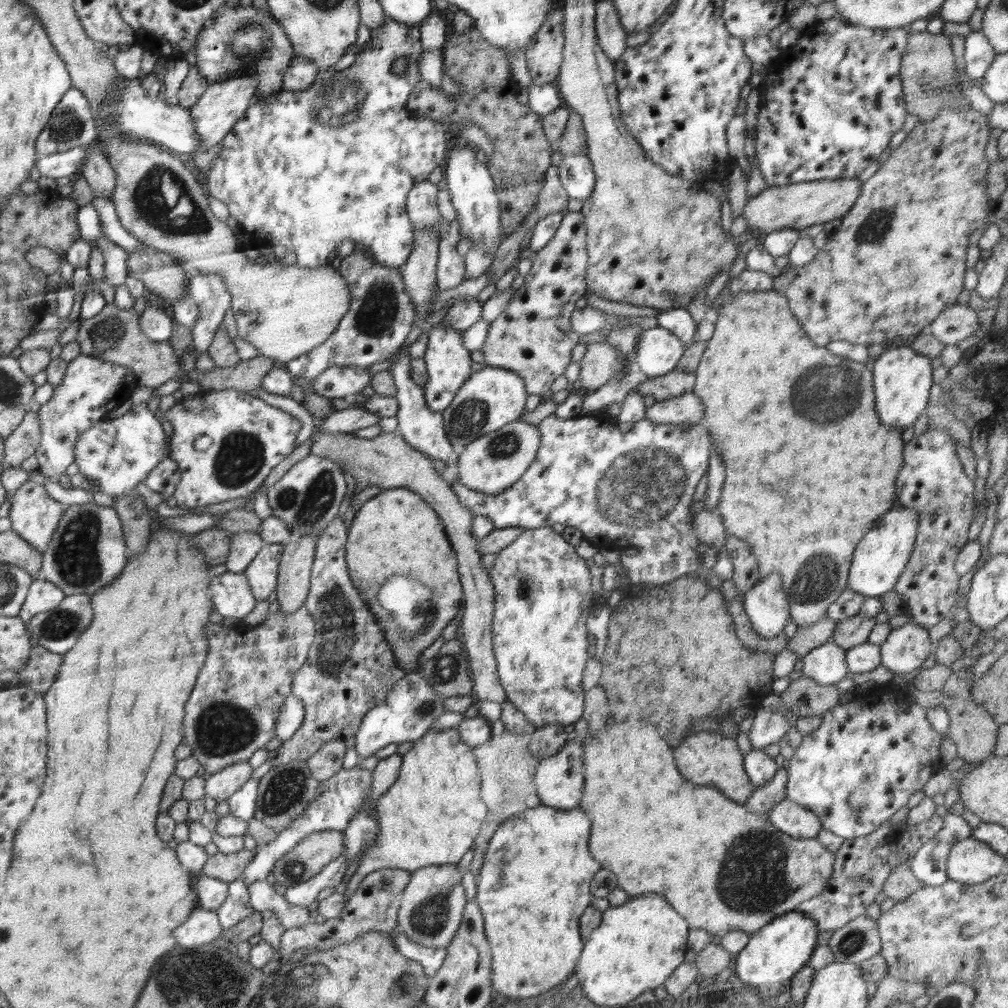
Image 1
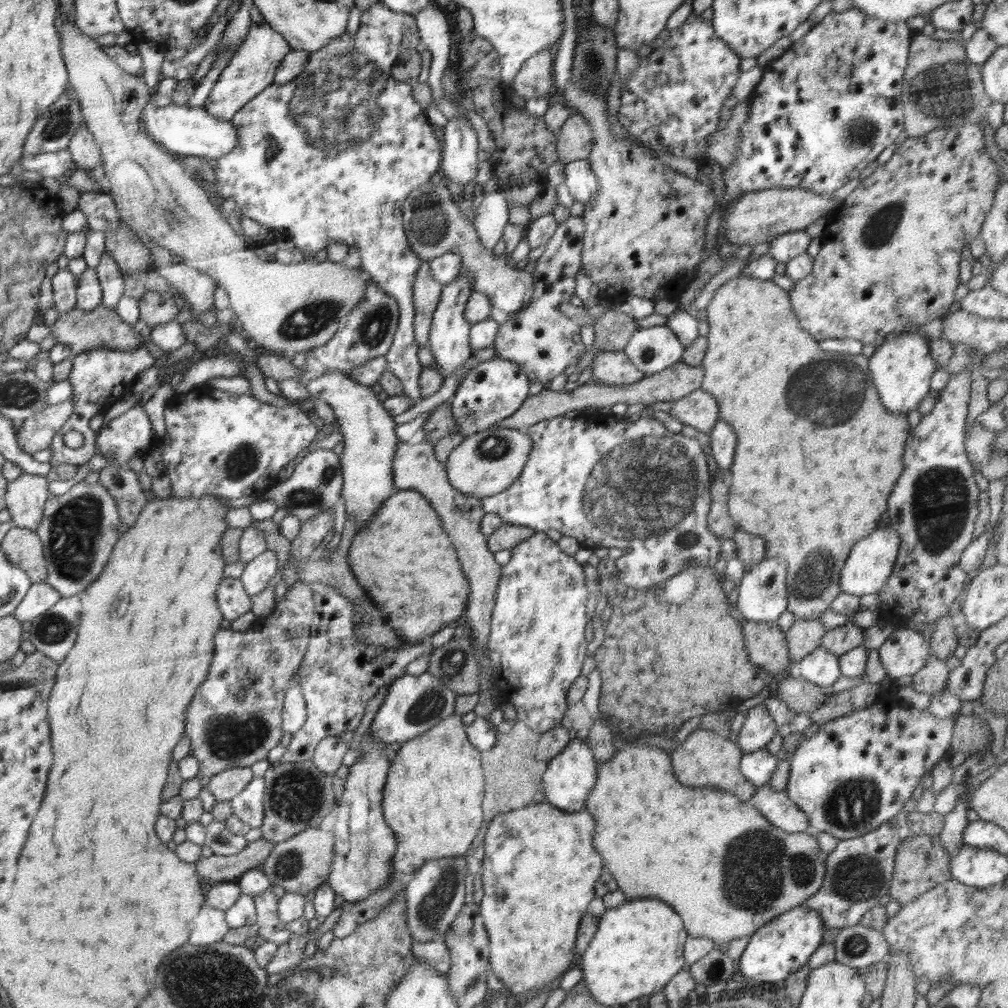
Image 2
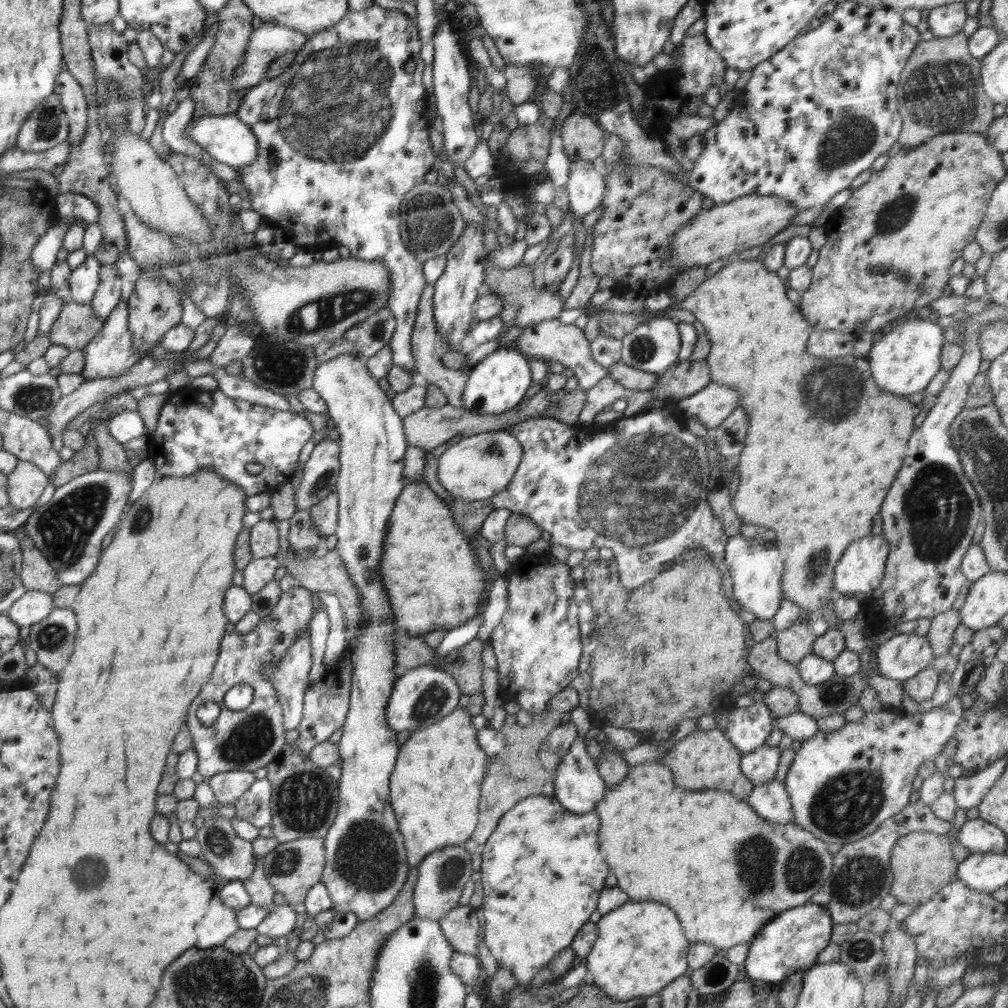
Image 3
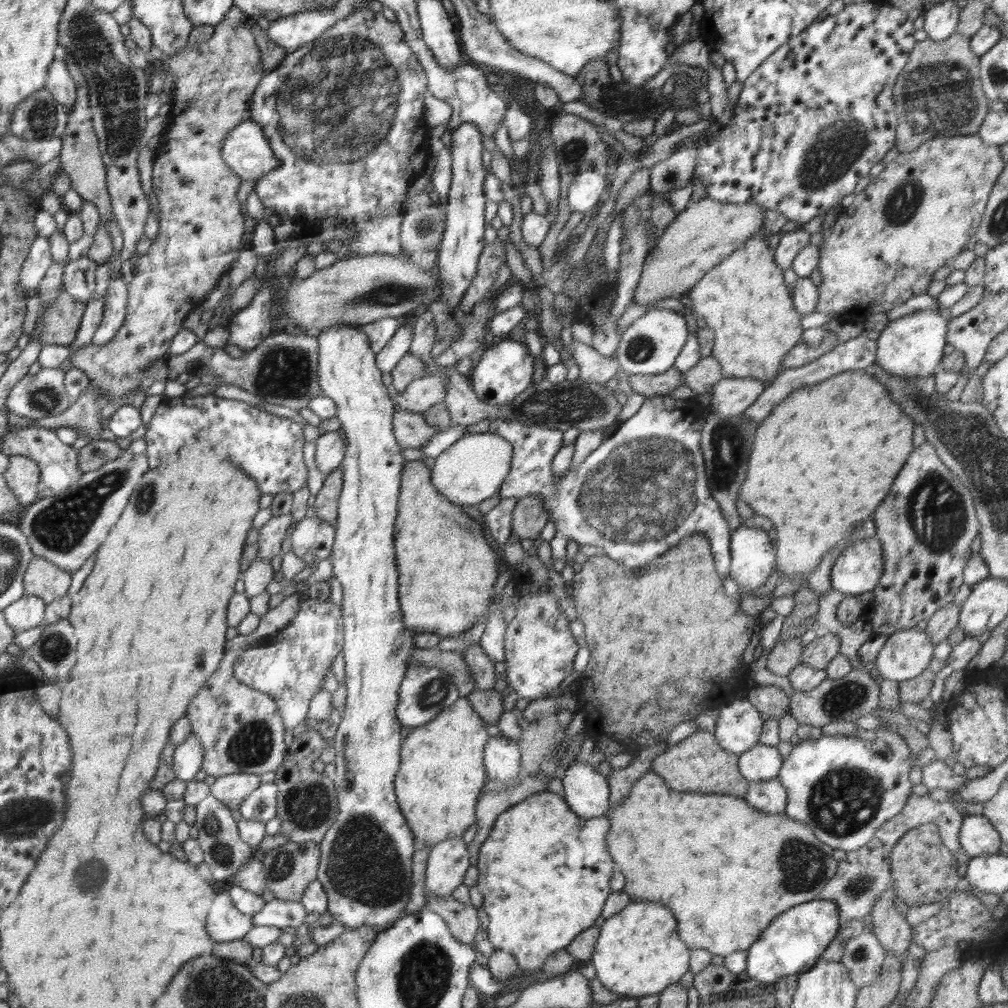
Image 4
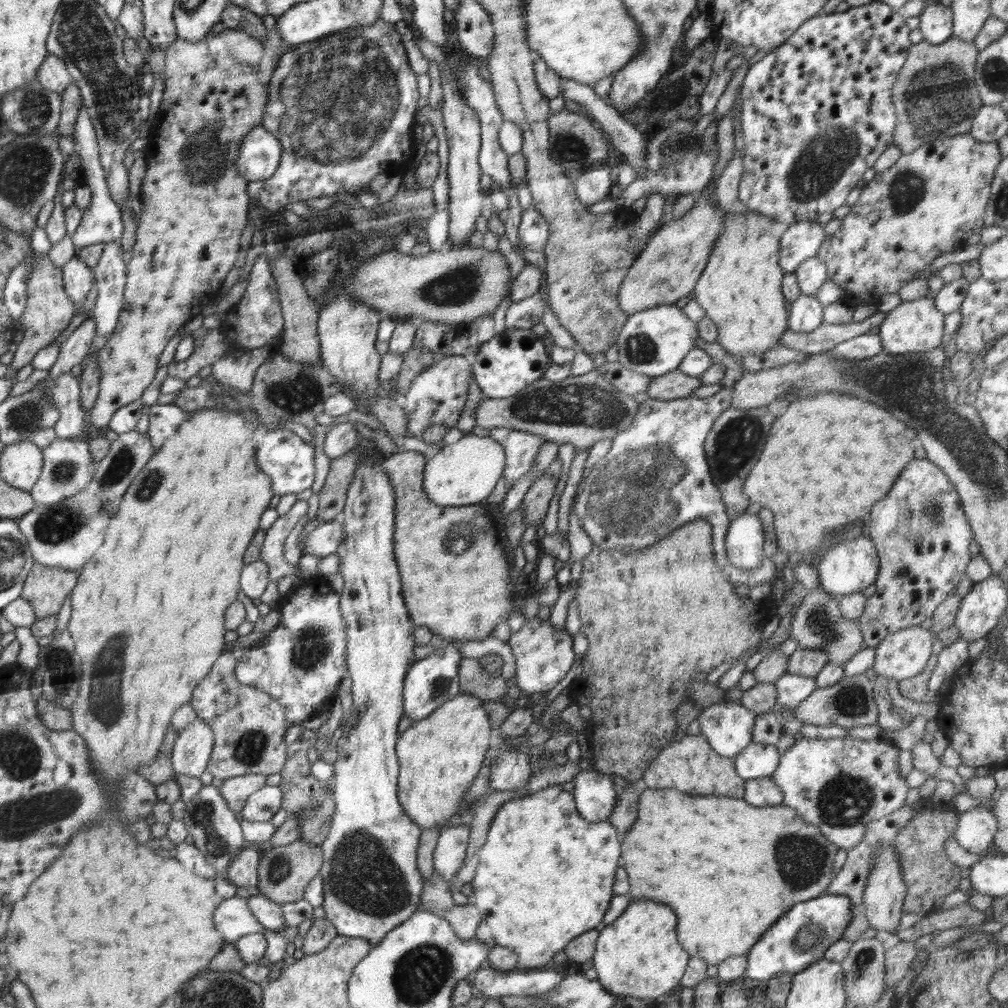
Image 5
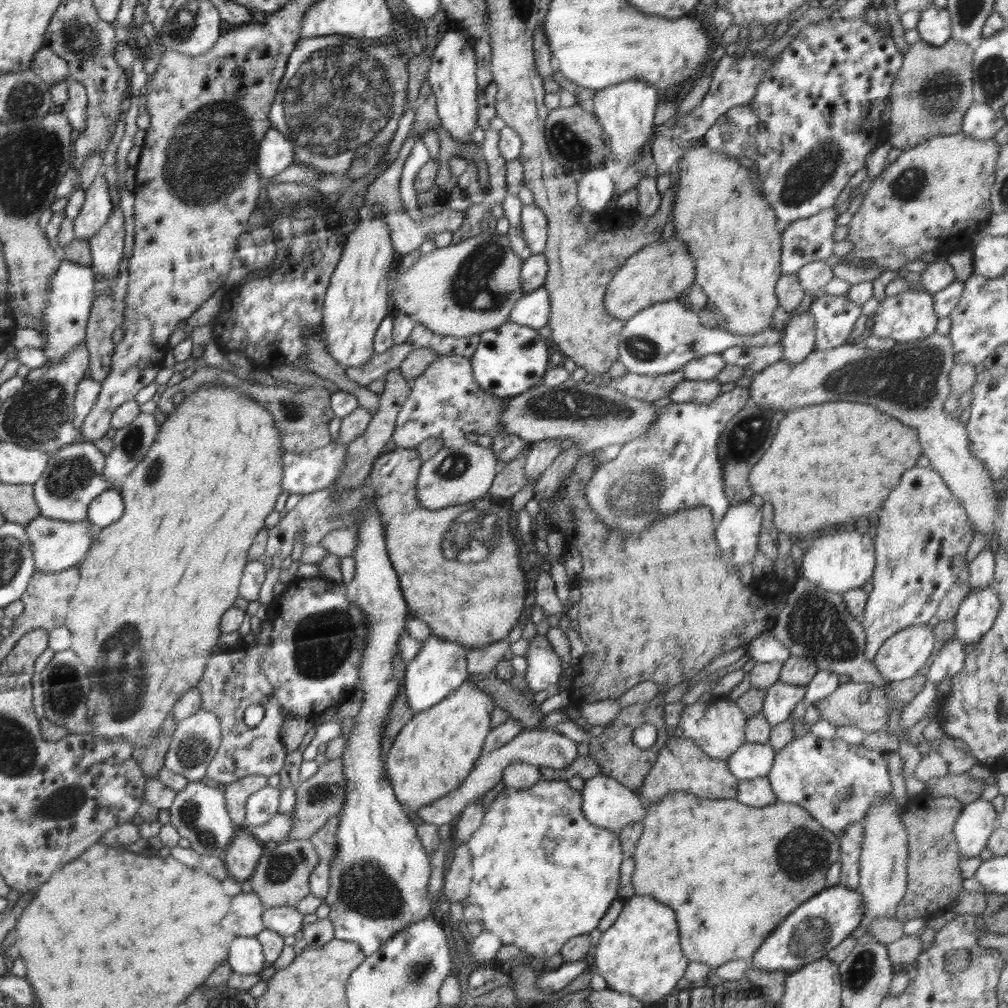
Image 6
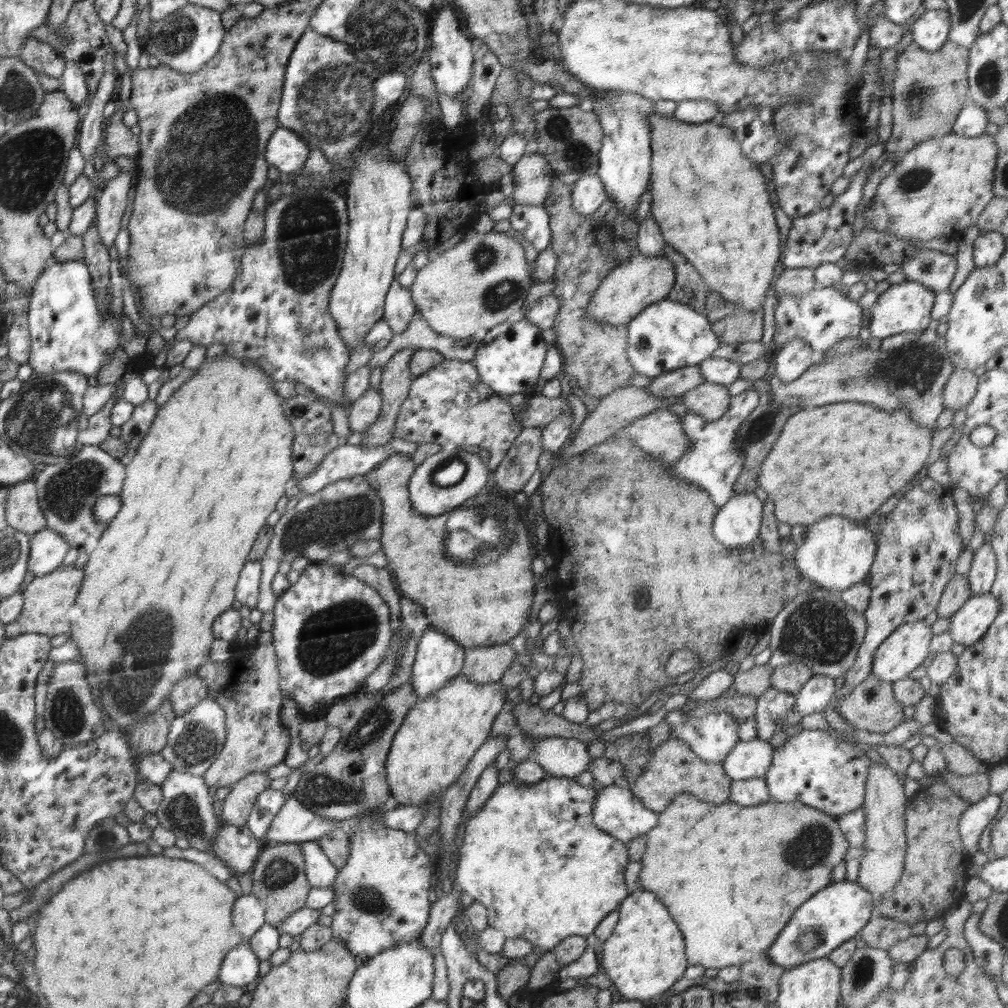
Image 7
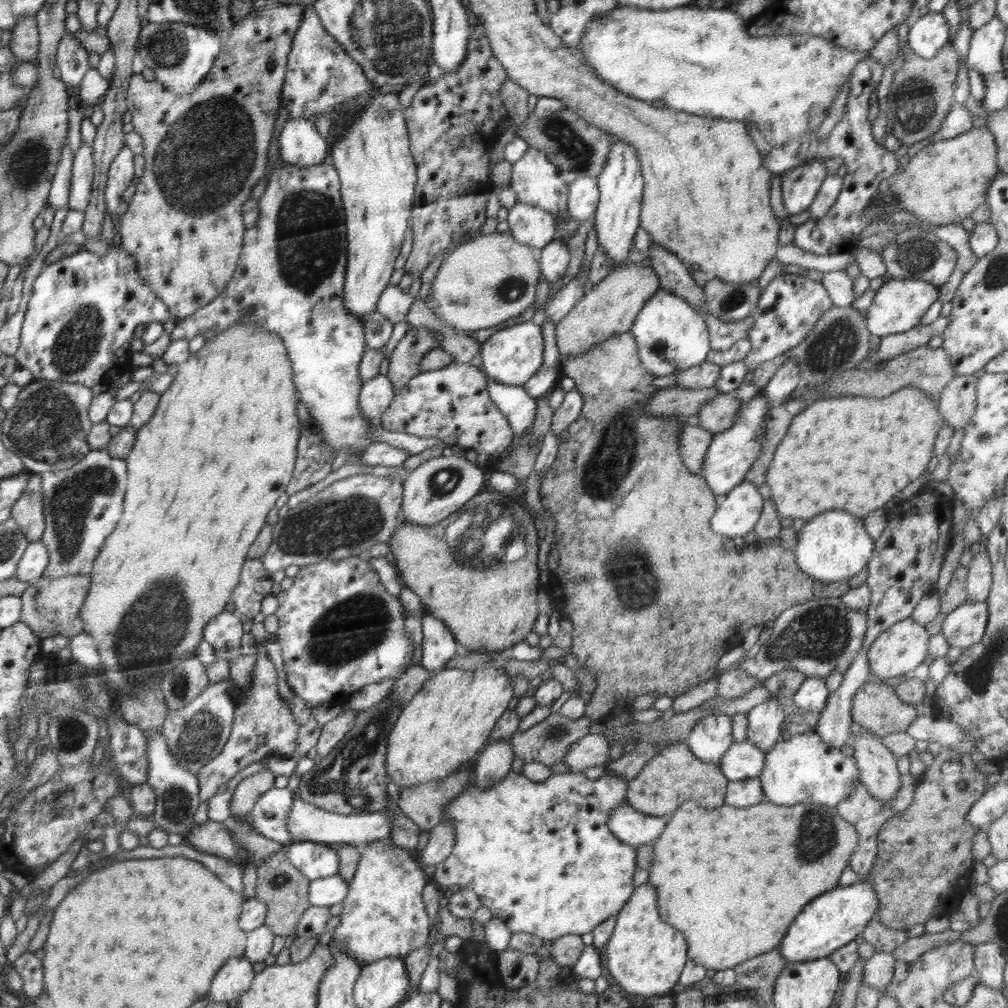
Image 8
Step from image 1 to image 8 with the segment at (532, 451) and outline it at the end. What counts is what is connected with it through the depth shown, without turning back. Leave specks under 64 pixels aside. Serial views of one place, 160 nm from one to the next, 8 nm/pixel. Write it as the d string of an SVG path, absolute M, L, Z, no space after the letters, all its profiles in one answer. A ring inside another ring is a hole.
M440 455L422 464L401 479L403 497L400 520L420 526L434 526L456 512L480 492L486 474L485 468L465 459L464 456Z

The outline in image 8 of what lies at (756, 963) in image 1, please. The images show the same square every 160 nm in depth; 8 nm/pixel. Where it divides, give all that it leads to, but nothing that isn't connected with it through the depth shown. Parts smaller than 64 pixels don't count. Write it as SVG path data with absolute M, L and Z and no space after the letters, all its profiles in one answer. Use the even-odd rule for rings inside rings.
M863 879L852 885L838 886L818 898L814 898L794 920L790 930L778 948L785 960L804 962L832 955L838 948L854 941L864 930L879 907L879 898L871 881Z

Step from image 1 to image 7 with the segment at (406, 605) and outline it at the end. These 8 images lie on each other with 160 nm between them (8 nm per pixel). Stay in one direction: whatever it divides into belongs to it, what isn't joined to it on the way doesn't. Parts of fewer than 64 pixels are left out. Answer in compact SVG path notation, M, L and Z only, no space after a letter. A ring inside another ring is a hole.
M394 453L365 475L383 504L383 523L378 539L397 591L401 597L420 603L429 624L448 634L466 650L507 643L529 624L534 598L535 576L531 566L536 550L519 517L519 506L508 504L509 509L512 508L511 512L509 510L512 518L503 519L508 515L506 498L503 491L494 488L490 477L490 483L477 496L468 498L456 509L438 516L418 514L413 509L408 490L410 477L416 468L412 454ZM501 532L514 538L508 552L502 556L496 548L503 535ZM448 535L448 552L469 562L452 564L450 558L444 556L447 553L444 553L442 544Z

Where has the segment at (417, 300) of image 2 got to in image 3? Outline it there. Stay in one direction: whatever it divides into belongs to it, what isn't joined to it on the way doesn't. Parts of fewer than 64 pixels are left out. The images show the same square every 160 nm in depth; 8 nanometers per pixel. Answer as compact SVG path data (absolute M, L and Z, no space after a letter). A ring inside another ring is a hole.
M427 284L422 291L421 299L419 300L417 315L413 334L411 338L412 356L414 357L415 369L418 374L426 378L430 384L435 384L447 396L447 402L452 406L463 406L462 395L465 389L465 384L468 378L468 373L460 369L446 368L441 361L441 355L444 353L440 347L442 338L438 336L438 328L436 328L435 318L433 317L433 292L432 284Z

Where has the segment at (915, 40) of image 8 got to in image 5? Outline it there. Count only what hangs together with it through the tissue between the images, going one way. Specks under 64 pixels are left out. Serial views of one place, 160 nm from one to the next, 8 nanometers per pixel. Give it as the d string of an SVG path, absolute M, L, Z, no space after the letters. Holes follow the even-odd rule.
M934 2L919 16L919 29L923 40L930 44L940 44L953 36L953 12L949 6Z

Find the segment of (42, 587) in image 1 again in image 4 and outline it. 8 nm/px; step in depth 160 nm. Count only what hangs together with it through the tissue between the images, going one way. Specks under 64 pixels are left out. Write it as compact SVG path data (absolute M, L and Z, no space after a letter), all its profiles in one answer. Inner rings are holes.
M34 595L22 596L4 610L6 620L16 633L42 626L46 604L41 597Z

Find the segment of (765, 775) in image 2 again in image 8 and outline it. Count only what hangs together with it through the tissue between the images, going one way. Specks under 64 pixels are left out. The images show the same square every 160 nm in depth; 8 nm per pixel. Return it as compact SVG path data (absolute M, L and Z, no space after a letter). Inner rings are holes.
M748 740L734 742L719 760L719 769L730 781L758 778L765 765L766 752Z

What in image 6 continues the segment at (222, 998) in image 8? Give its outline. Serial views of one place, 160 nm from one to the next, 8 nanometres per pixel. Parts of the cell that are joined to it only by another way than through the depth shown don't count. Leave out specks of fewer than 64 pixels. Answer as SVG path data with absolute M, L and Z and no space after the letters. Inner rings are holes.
M234 936L227 956L227 963L234 974L260 973L264 961L262 944L255 936Z

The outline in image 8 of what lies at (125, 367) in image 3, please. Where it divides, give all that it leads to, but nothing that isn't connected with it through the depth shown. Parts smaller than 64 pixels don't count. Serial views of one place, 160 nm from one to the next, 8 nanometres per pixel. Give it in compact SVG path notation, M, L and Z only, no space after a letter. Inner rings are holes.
M124 145L114 157L107 172L105 184L106 211L112 216L122 200L122 192L132 184L134 178L134 155Z

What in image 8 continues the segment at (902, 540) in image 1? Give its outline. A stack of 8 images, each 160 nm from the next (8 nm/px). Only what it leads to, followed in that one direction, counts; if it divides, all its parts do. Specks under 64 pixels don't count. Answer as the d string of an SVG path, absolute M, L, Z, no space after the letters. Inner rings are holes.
M832 510L808 520L806 526L797 532L797 544L792 549L795 563L802 572L824 583L837 583L850 579L868 564L873 555L873 544L874 540L858 516Z

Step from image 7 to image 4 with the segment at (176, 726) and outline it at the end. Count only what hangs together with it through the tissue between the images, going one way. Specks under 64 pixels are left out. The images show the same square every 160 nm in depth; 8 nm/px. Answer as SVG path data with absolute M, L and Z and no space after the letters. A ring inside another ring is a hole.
M192 733L182 744L175 746L173 754L173 771L178 780L189 781L202 766L204 750L200 740Z

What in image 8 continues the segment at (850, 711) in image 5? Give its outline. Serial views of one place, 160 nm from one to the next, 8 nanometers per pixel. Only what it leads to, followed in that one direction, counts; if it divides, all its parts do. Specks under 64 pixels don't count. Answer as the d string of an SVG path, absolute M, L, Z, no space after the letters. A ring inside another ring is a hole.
M871 675L867 682L854 696L851 714L856 727L869 729L874 735L882 738L895 732L907 732L907 728L916 720L917 710L912 704L904 703L895 694L893 686L887 686L880 679Z

